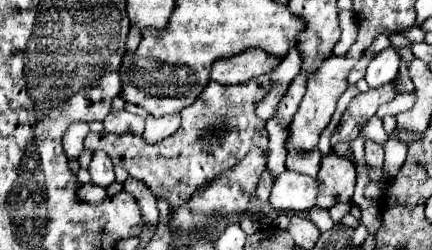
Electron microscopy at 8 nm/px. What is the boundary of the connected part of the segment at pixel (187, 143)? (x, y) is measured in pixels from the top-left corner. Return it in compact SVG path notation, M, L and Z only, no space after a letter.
M272 72L236 86L222 86L210 80L196 102L180 112L182 124L176 134L164 138L156 146L144 144L140 136L134 134L120 136L108 132L88 132L84 146L90 152L104 150L114 164L124 166L132 178L142 180L154 192L154 196L166 196L170 206L180 206L202 184L240 162L250 148L260 146L264 152L268 152L266 122L260 120L254 110L270 88L270 74Z

